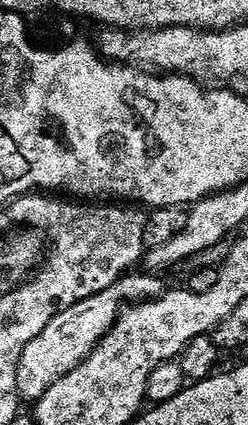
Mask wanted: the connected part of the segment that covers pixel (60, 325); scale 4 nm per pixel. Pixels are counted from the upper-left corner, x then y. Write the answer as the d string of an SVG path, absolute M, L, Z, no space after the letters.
M104 291L71 305L50 321L43 333L35 337L35 341L25 346L21 361L17 365L17 394L22 400L41 399L52 383L61 379L66 371L79 366L81 360L89 355L98 341L112 329L113 322L127 303L123 296L112 295L109 291Z

